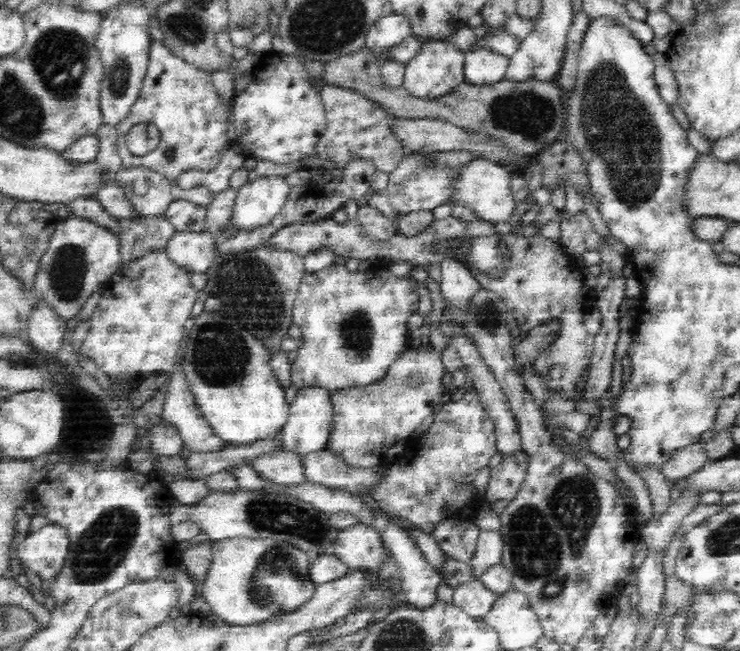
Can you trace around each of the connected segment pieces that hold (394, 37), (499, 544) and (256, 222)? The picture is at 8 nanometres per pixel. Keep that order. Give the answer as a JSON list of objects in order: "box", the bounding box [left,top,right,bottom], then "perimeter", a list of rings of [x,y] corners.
[{"box":[366,13,413,50],"perimeter":[[[402,13],[381,16],[371,27],[366,44],[374,50],[378,45],[391,45],[406,40],[413,35],[410,18]]]},{"box":[472,530,504,578],"perimeter":[[[481,530],[478,538],[478,551],[472,564],[474,575],[479,578],[487,569],[502,563],[504,534],[500,530]]]},{"box":[232,174,292,229],"perimeter":[[[282,174],[256,177],[240,187],[232,218],[239,229],[264,226],[285,207],[292,186]]]}]

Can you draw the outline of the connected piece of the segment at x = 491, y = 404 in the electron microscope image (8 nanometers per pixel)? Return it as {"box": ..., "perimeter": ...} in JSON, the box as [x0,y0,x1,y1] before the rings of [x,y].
{"box":[449,334,523,460],"perimeter":[[[461,334],[454,335],[449,339],[452,346],[462,357],[464,365],[466,365],[467,376],[472,377],[472,381],[478,385],[478,393],[480,393],[480,397],[482,397],[484,409],[486,409],[486,412],[490,415],[490,418],[494,423],[495,452],[498,452],[500,460],[515,458],[518,452],[523,452],[523,448],[521,447],[521,434],[519,433],[517,422],[511,411],[510,403],[506,396],[504,396],[501,386],[497,383],[497,380],[492,374],[492,371],[489,370],[489,367],[484,367],[484,365],[482,365],[483,358],[481,358],[480,350],[477,350],[472,338]]]}

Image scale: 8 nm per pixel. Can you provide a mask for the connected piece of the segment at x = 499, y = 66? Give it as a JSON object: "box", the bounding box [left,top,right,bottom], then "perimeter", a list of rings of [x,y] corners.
{"box":[462,43,510,85],"perimeter":[[[474,43],[462,55],[462,77],[472,85],[486,85],[501,81],[508,70],[510,57],[490,45]]]}

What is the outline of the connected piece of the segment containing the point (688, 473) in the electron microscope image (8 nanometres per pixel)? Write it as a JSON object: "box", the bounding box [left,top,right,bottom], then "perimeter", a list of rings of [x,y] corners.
{"box":[665,441,718,484],"perimeter":[[[708,441],[696,442],[685,450],[680,450],[674,460],[666,468],[665,478],[677,484],[678,482],[691,478],[696,472],[700,472],[706,464],[714,462],[718,458],[710,455]]]}

